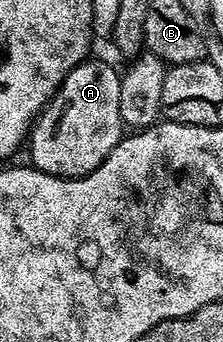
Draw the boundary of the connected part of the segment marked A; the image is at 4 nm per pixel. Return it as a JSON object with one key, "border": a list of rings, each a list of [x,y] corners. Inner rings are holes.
{"border":[[[86,59],[77,64],[65,76],[49,104],[38,113],[27,138],[27,149],[29,145],[29,153],[33,156],[32,168],[66,179],[88,177],[104,163],[107,155],[111,155],[113,148],[121,142],[123,136],[123,122],[119,115],[121,73],[118,70],[113,70],[105,61],[93,60]]]}

